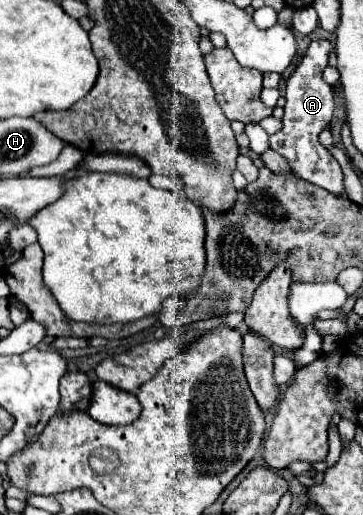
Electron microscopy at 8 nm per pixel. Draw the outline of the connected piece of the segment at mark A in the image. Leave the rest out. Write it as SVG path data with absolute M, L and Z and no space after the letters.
M329 39L311 41L295 73L287 79L287 93L285 93L287 103L285 103L285 115L283 115L283 129L269 137L269 147L289 163L291 171L297 177L325 191L341 195L343 171L337 159L319 143L319 133L329 125L333 117L333 85L325 83L323 79L323 69L329 65L331 51L333 51L333 43Z

